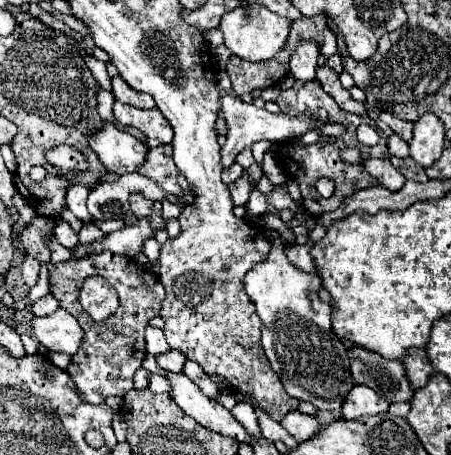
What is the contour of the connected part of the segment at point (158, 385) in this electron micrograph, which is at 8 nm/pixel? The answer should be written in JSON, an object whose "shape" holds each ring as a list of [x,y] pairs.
{"shape":[[[152,375],[150,377],[150,389],[154,393],[170,393],[170,383],[162,375]]]}

